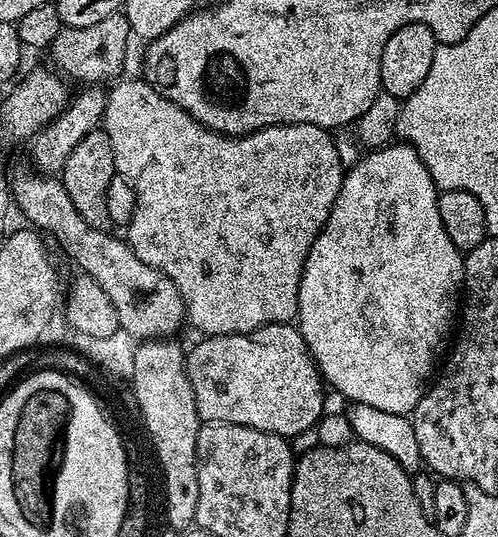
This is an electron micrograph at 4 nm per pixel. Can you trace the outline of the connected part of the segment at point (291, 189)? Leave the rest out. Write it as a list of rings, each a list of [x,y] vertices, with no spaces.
[[[146,78],[122,79],[112,82],[107,91],[101,129],[107,134],[109,141],[113,141],[115,174],[129,181],[129,185],[133,185],[133,193],[137,193],[137,209],[133,213],[133,221],[125,229],[125,239],[130,243],[133,253],[141,257],[145,265],[153,265],[153,269],[165,273],[165,277],[169,277],[169,281],[177,285],[183,304],[187,307],[186,322],[190,326],[192,323],[200,331],[200,336],[248,335],[250,331],[256,331],[258,327],[270,323],[291,323],[299,313],[299,286],[303,262],[309,257],[309,249],[321,233],[343,184],[345,165],[337,153],[335,135],[326,127],[308,123],[285,123],[281,127],[266,127],[251,135],[238,137],[222,135],[219,131],[210,131],[189,113],[185,113],[185,109],[161,97]]]

